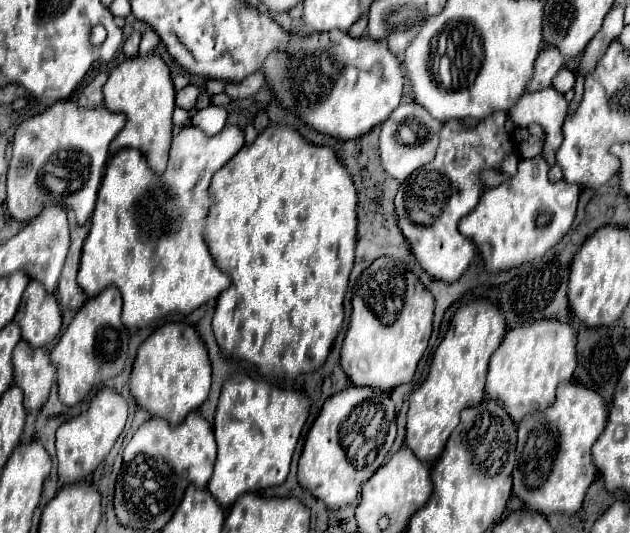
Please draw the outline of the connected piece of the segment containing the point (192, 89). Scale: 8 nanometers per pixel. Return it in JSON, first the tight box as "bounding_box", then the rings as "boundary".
{"bounding_box":[175,86,199,110],"boundary":[[[187,86],[187,88],[183,88],[183,90],[177,92],[175,104],[177,104],[179,108],[193,110],[193,108],[195,108],[195,102],[197,102],[197,96],[199,96],[199,88],[197,88],[197,86]]]}

